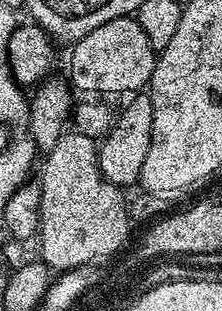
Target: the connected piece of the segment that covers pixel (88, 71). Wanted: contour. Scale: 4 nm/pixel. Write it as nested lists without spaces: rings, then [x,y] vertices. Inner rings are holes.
[[[124,16],[93,28],[79,42],[70,47],[71,74],[69,81],[76,91],[88,90],[91,94],[123,94],[131,96],[142,91],[150,83],[157,51],[149,44],[145,28],[138,17]]]

